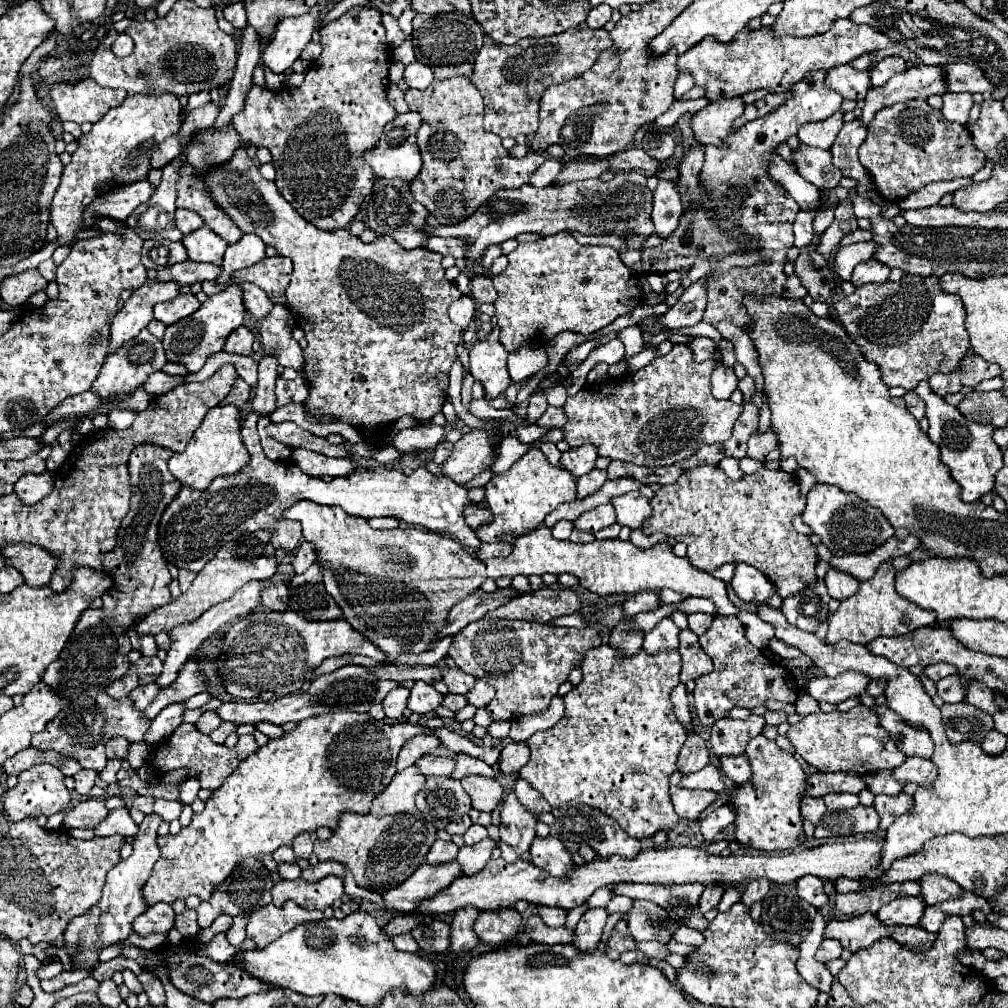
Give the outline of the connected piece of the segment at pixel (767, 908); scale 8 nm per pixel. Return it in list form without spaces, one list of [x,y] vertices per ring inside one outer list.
[[[774,884],[762,902],[760,924],[774,940],[800,946],[812,928],[816,908],[796,896],[794,884]]]

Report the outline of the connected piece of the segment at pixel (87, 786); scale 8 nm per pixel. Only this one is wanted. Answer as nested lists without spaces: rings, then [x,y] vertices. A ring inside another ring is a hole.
[[[82,770],[80,774],[74,776],[74,780],[76,780],[76,788],[74,788],[74,790],[76,790],[78,794],[90,794],[90,790],[94,788],[96,776],[98,776],[96,770]]]

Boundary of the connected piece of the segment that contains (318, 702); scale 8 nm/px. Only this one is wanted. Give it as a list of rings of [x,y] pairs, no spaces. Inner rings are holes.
[[[344,666],[334,670],[332,674],[318,676],[312,682],[312,688],[300,694],[288,694],[274,702],[224,702],[218,708],[218,714],[224,722],[234,724],[270,722],[282,726],[286,722],[302,722],[306,718],[322,716],[328,712],[368,712],[374,704],[380,704],[392,688],[396,688],[394,680],[378,680],[362,666]]]

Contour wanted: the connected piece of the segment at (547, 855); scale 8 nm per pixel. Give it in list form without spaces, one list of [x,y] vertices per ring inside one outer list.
[[[554,836],[534,838],[530,846],[530,856],[532,856],[532,864],[544,868],[544,872],[552,876],[568,876],[568,870],[576,866],[572,862],[570,852]]]

